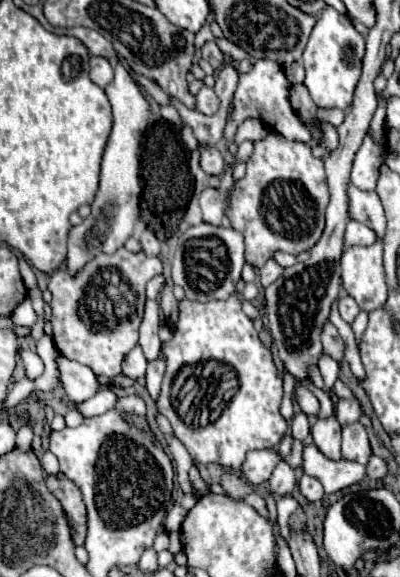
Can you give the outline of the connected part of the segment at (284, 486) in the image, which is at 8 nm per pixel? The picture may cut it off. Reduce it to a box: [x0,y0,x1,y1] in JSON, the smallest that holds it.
[269,460,297,496]

